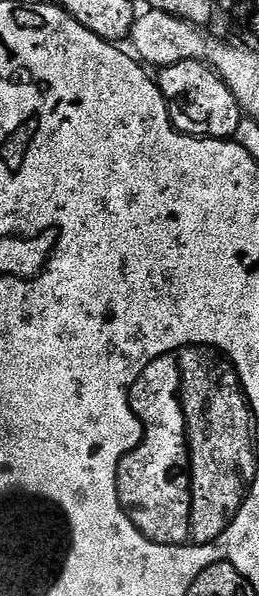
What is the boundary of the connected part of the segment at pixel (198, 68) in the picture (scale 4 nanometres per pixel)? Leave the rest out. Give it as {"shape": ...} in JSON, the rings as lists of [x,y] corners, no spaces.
{"shape":[[[175,60],[164,66],[167,67],[157,74],[157,85],[163,97],[168,100],[183,98],[187,105],[187,118],[196,126],[194,129],[200,135],[224,140],[234,139],[239,130],[241,111],[233,92],[219,79],[219,75],[206,62],[194,60]]]}

